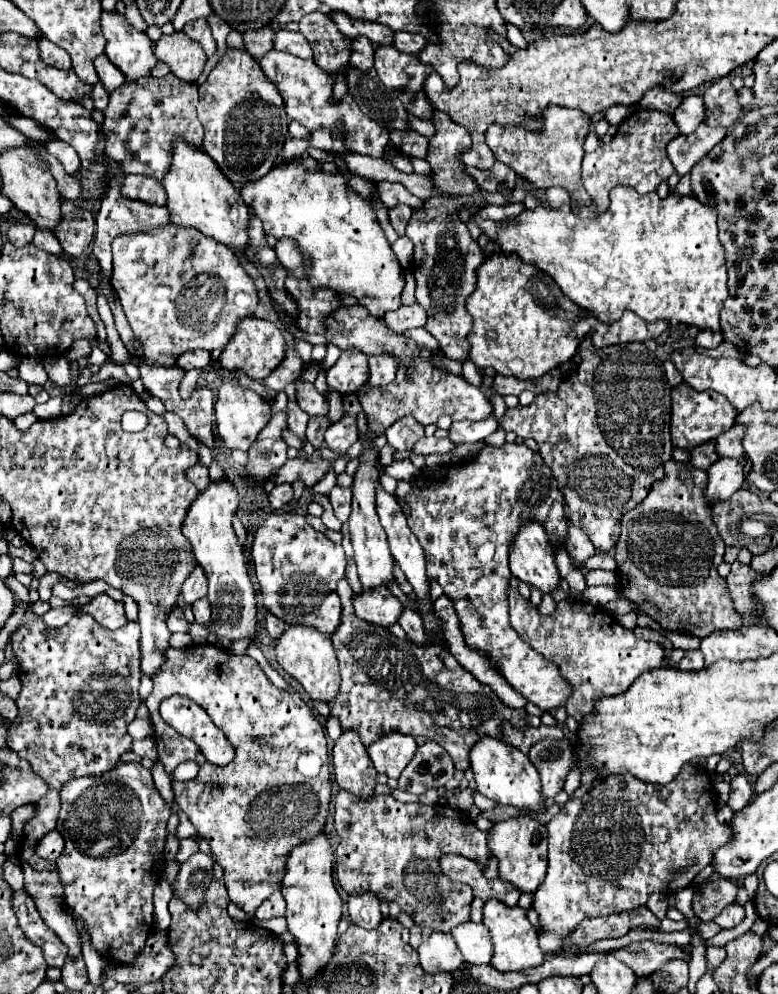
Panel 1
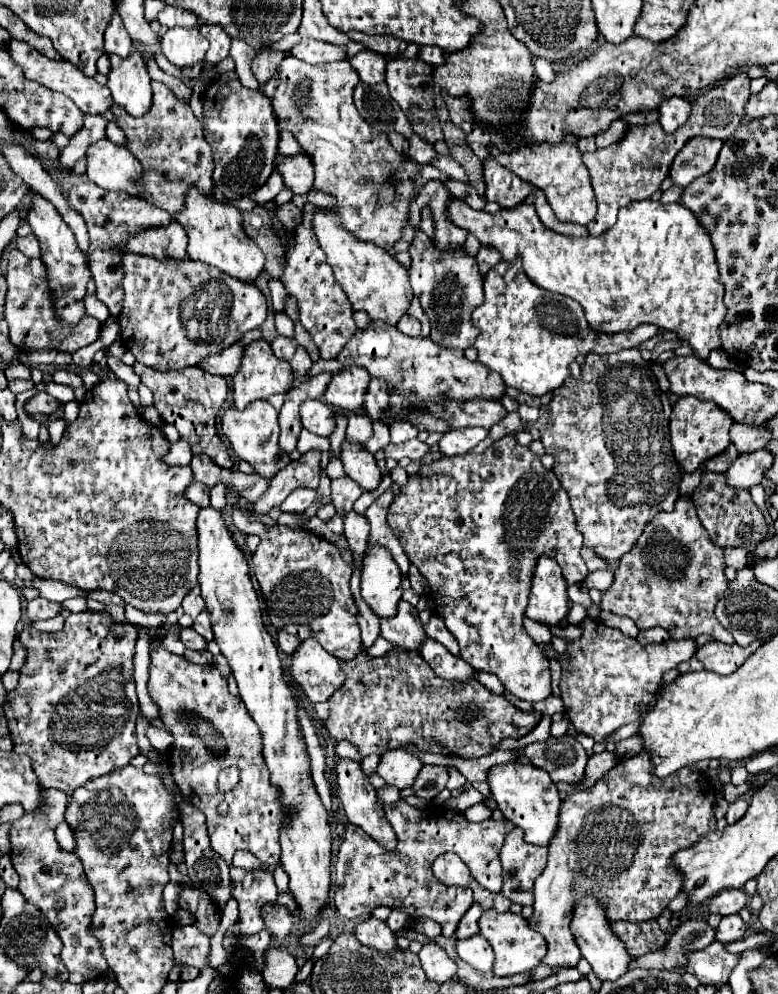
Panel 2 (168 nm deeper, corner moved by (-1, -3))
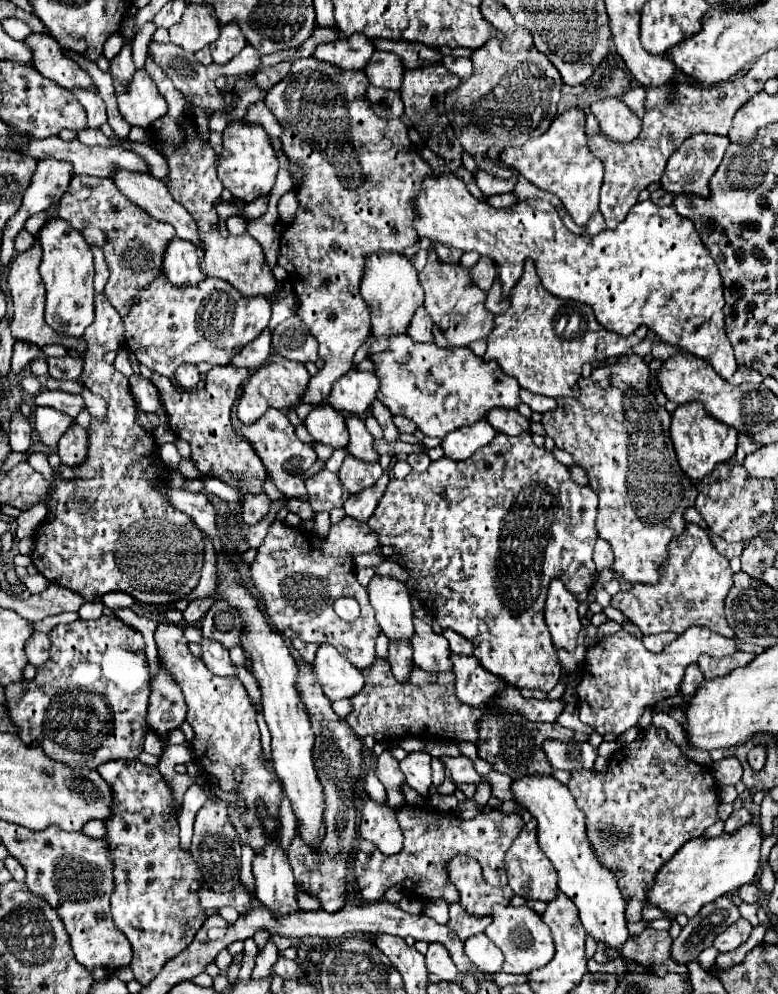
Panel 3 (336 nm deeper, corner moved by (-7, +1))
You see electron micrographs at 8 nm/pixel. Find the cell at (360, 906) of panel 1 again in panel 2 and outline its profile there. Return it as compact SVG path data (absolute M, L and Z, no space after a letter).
M366 919L358 923L354 929L354 935L358 937L362 945L378 949L380 953L392 953L398 947L396 937L390 931L390 927L378 919Z

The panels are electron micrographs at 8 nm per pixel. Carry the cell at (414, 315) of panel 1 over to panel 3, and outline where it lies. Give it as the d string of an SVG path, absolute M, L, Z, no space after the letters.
M420 307L406 331L414 341L432 341L432 319L430 315L424 311L424 307Z

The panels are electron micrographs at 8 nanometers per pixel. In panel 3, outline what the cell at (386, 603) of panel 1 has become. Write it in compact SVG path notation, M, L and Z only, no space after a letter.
M414 617L414 635L410 637L412 645L412 661L420 669L448 671L450 669L450 647L444 635L434 633L434 629Z

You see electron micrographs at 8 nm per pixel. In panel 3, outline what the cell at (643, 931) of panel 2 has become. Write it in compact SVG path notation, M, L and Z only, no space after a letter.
M644 929L640 935L628 937L622 955L642 963L652 973L688 973L684 965L670 959L670 941L668 931Z

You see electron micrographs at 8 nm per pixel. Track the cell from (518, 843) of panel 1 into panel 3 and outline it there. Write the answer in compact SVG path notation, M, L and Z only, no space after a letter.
M530 819L524 829L520 831L520 835L514 839L512 847L506 853L506 875L508 875L508 885L512 887L512 891L524 899L536 899L536 901L550 901L554 899L554 891L558 887L558 875L554 873L554 865L550 863L550 859L542 853L542 849L538 847L536 841L536 833L534 833L534 819Z

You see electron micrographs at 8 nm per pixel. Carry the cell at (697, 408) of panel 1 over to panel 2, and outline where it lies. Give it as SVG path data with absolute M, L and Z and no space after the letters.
M682 397L672 407L670 417L670 443L674 449L676 461L682 465L686 473L694 473L698 467L702 467L704 461L724 453L724 449L730 445L728 429L732 425L732 419L728 413L718 409L710 401L700 401L696 397Z

